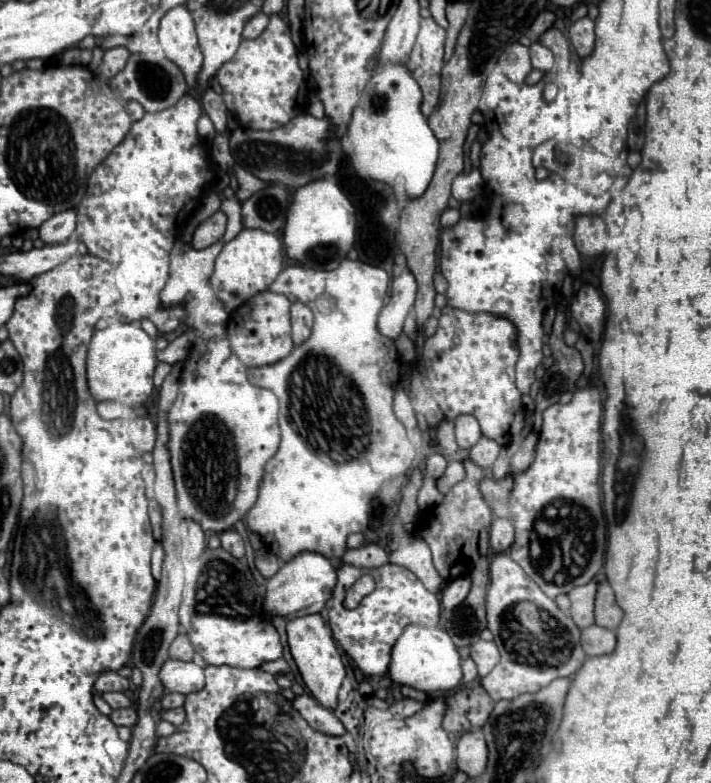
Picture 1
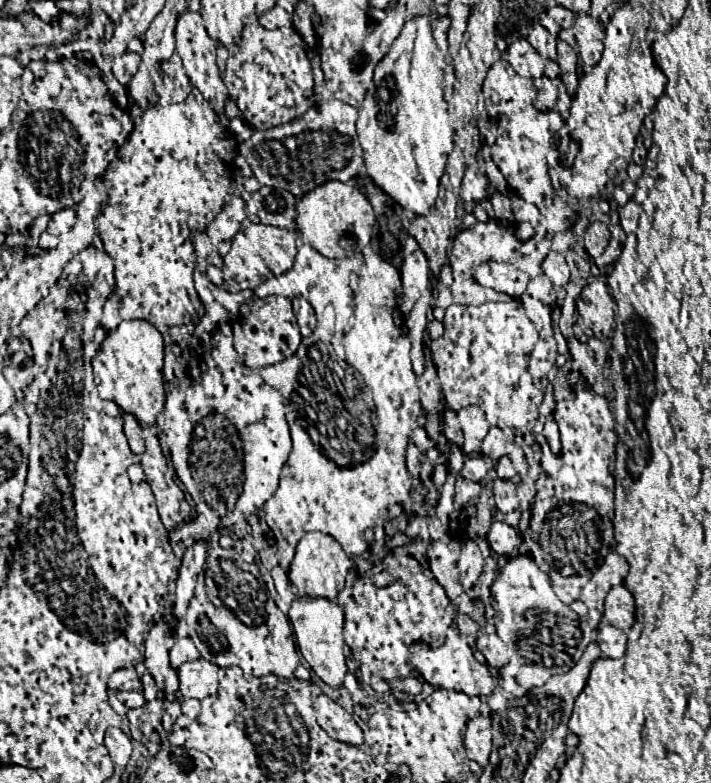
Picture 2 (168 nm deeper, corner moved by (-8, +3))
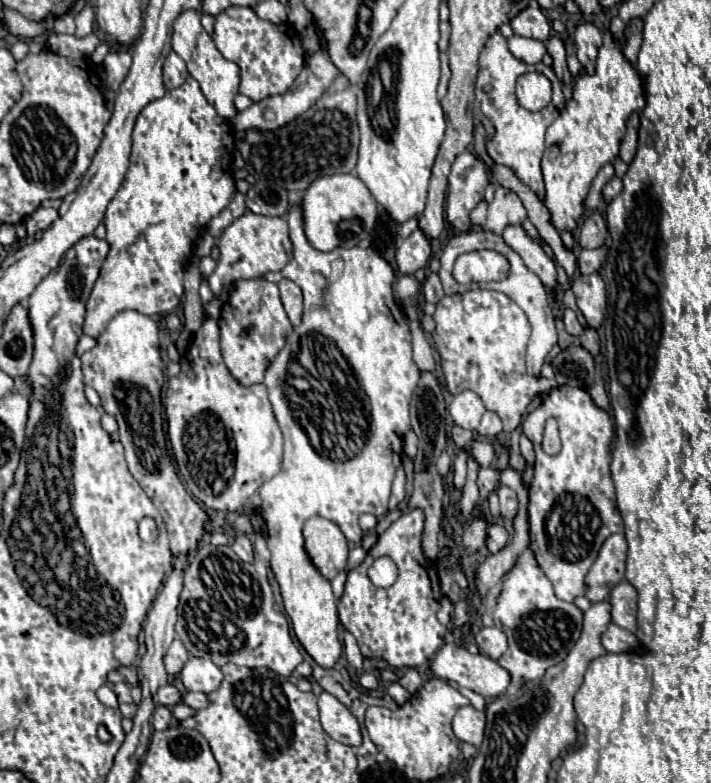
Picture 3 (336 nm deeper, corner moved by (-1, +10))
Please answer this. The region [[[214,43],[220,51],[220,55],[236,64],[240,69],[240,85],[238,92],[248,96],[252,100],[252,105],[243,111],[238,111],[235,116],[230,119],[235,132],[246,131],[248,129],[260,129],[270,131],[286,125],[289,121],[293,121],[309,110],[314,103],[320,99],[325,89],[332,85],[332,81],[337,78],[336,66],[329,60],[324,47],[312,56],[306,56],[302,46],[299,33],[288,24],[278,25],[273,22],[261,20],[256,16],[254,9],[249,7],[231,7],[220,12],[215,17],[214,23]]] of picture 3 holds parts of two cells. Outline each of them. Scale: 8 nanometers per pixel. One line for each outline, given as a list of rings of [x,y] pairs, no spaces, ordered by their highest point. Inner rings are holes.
[[[231,7],[220,12],[215,17],[214,43],[220,55],[236,64],[240,69],[240,85],[238,92],[248,96],[252,103],[260,102],[270,96],[284,95],[295,84],[296,77],[302,73],[305,64],[305,51],[299,33],[288,24],[278,25],[273,22],[261,20],[256,16],[254,9],[249,7]]]
[[[321,47],[320,50],[312,54],[312,56],[306,56],[302,73],[296,77],[295,84],[290,87],[290,90],[288,90],[286,94],[270,96],[270,98],[255,102],[245,110],[241,112],[238,111],[229,121],[233,128],[235,128],[235,132],[246,131],[248,129],[270,131],[280,128],[280,126],[286,125],[289,121],[295,120],[300,114],[309,110],[309,108],[320,99],[325,89],[329,88],[329,85],[332,85],[332,81],[335,80],[338,75],[339,72],[337,72],[336,66],[329,60],[329,56],[326,55],[324,47]]]

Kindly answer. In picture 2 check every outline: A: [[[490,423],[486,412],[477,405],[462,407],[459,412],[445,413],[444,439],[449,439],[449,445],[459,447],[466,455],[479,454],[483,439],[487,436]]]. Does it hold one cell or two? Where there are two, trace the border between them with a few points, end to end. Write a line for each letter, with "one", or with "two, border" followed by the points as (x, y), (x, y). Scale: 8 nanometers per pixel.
A: two, border (457, 413), (463, 437), (461, 448)

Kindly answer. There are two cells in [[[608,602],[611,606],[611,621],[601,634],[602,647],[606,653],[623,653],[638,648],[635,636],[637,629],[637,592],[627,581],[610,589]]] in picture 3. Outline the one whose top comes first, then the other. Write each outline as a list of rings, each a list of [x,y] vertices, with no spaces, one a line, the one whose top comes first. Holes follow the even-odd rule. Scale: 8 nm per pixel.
[[[627,581],[610,589],[608,602],[611,606],[611,621],[613,624],[635,633],[637,629],[637,592]]]
[[[612,621],[601,634],[601,643],[606,653],[628,652],[628,650],[635,650],[639,645],[635,633],[613,624]]]

